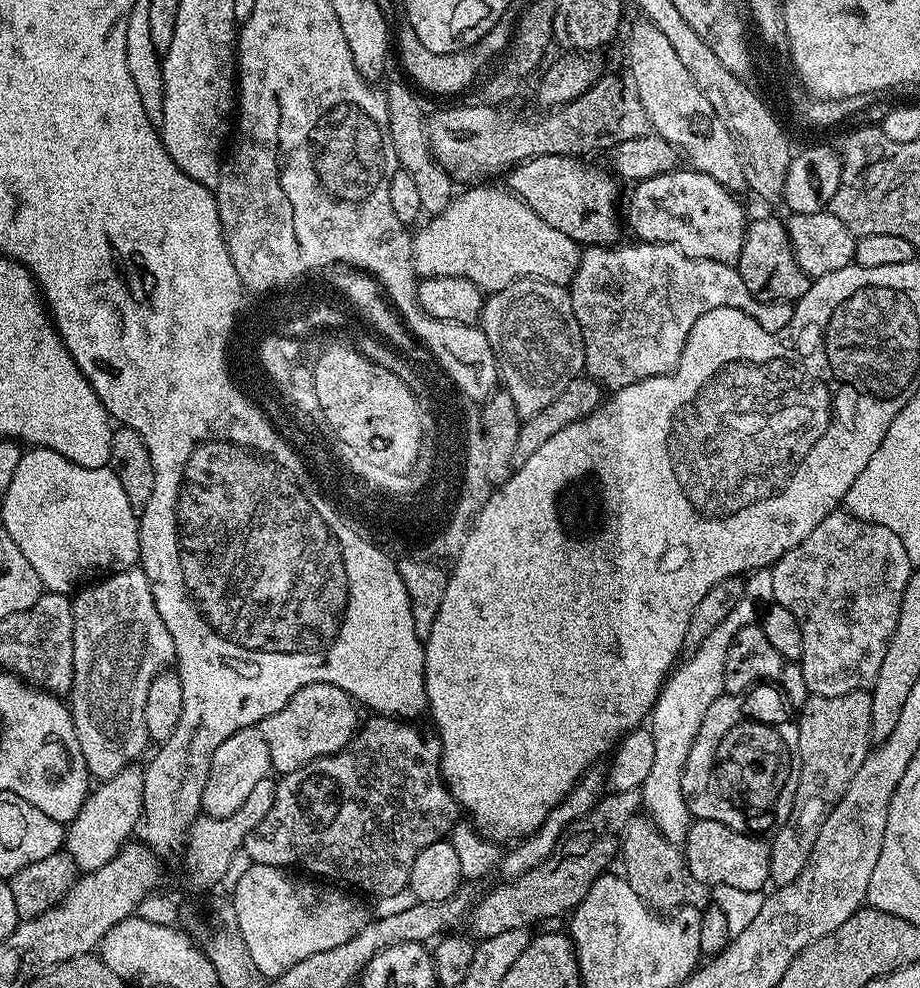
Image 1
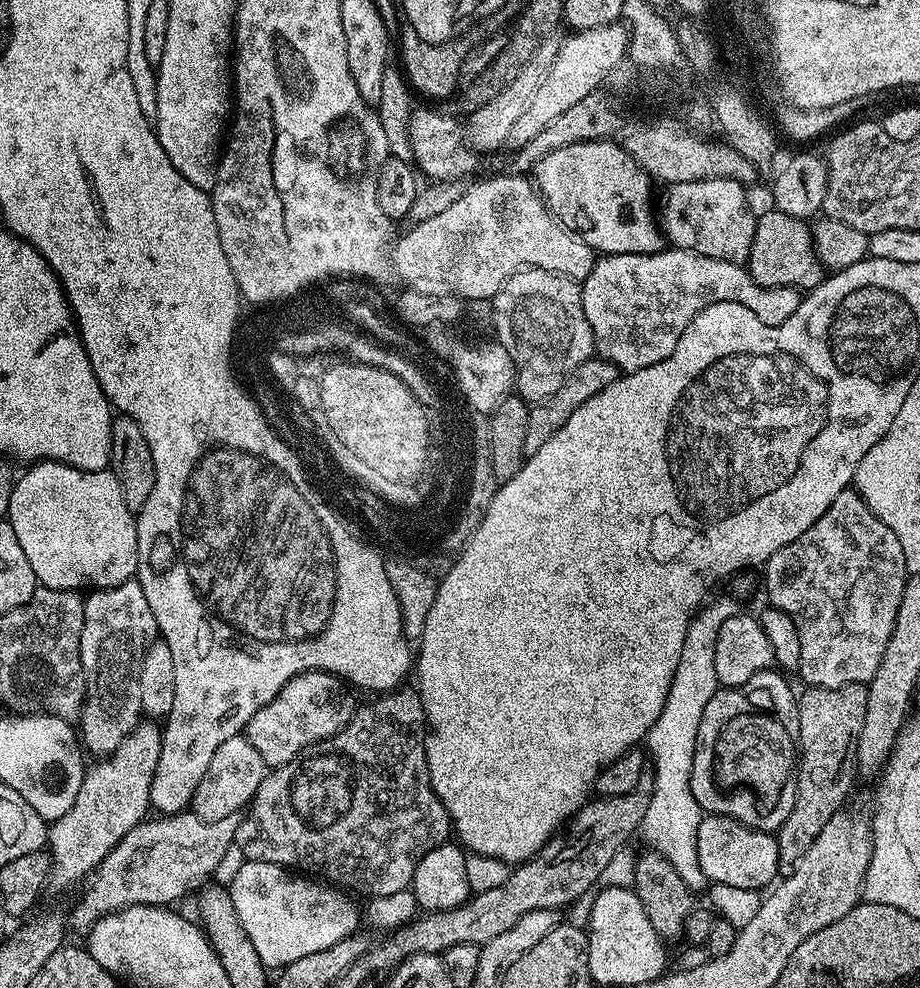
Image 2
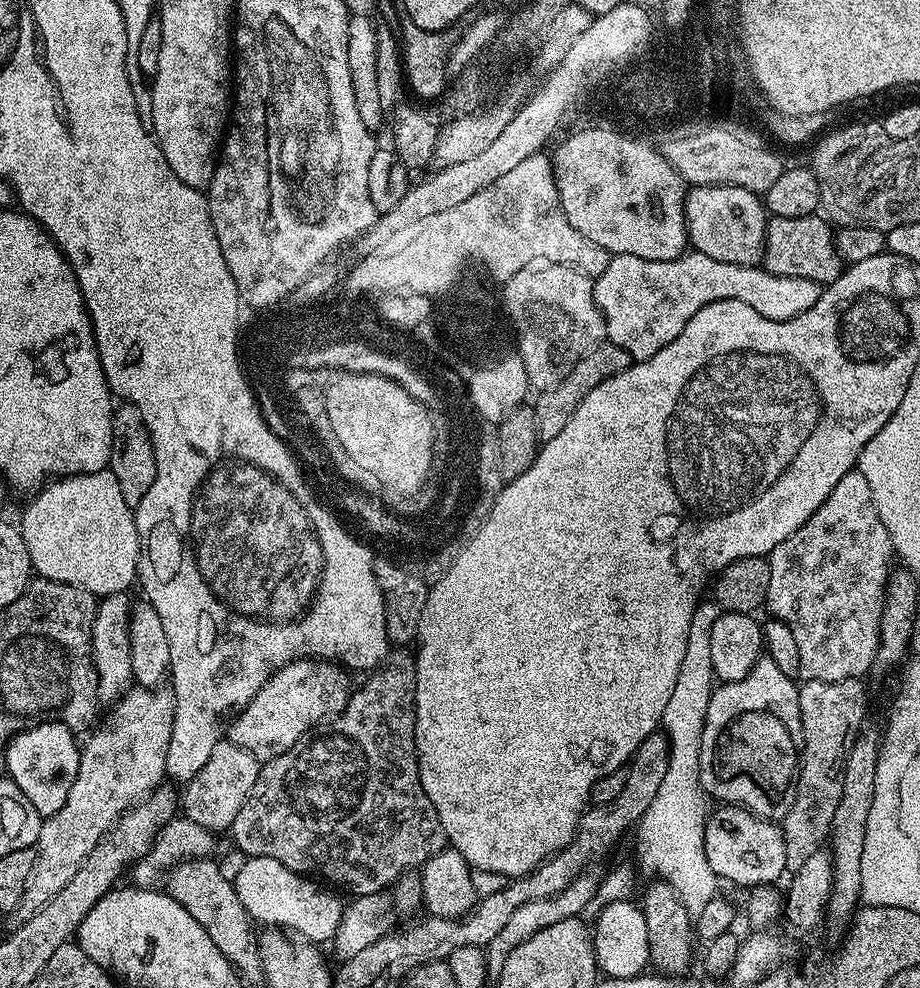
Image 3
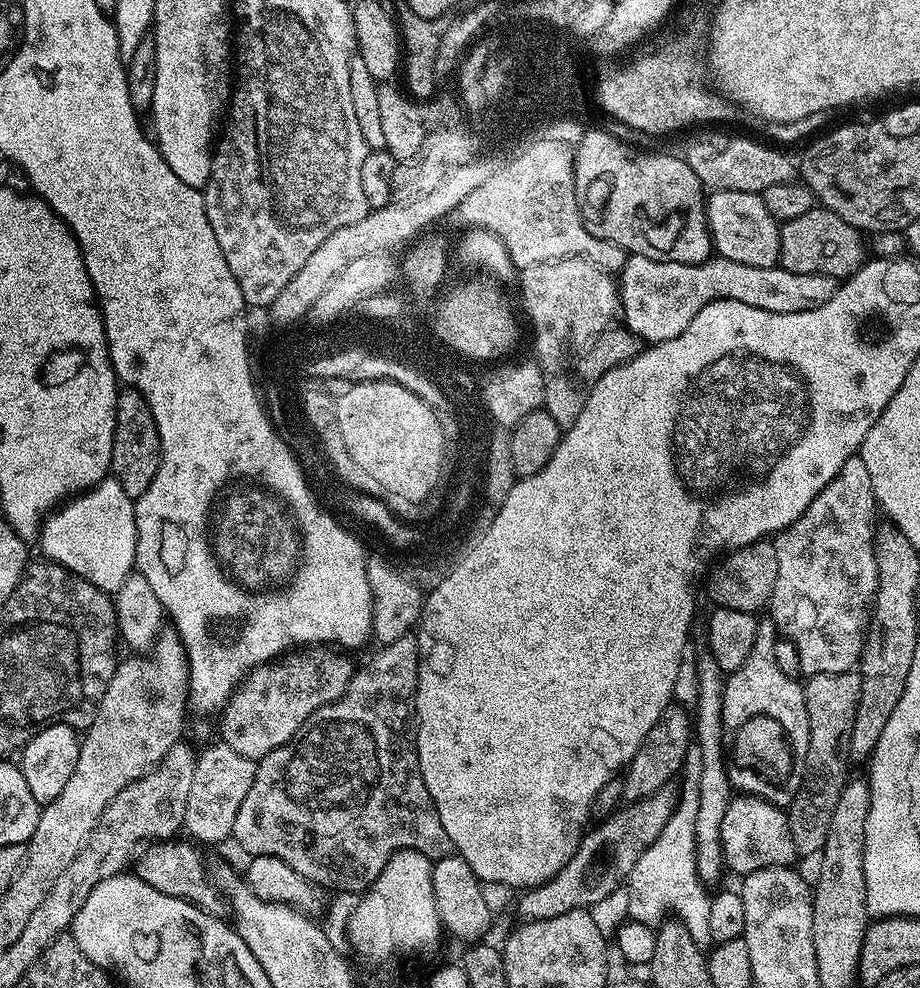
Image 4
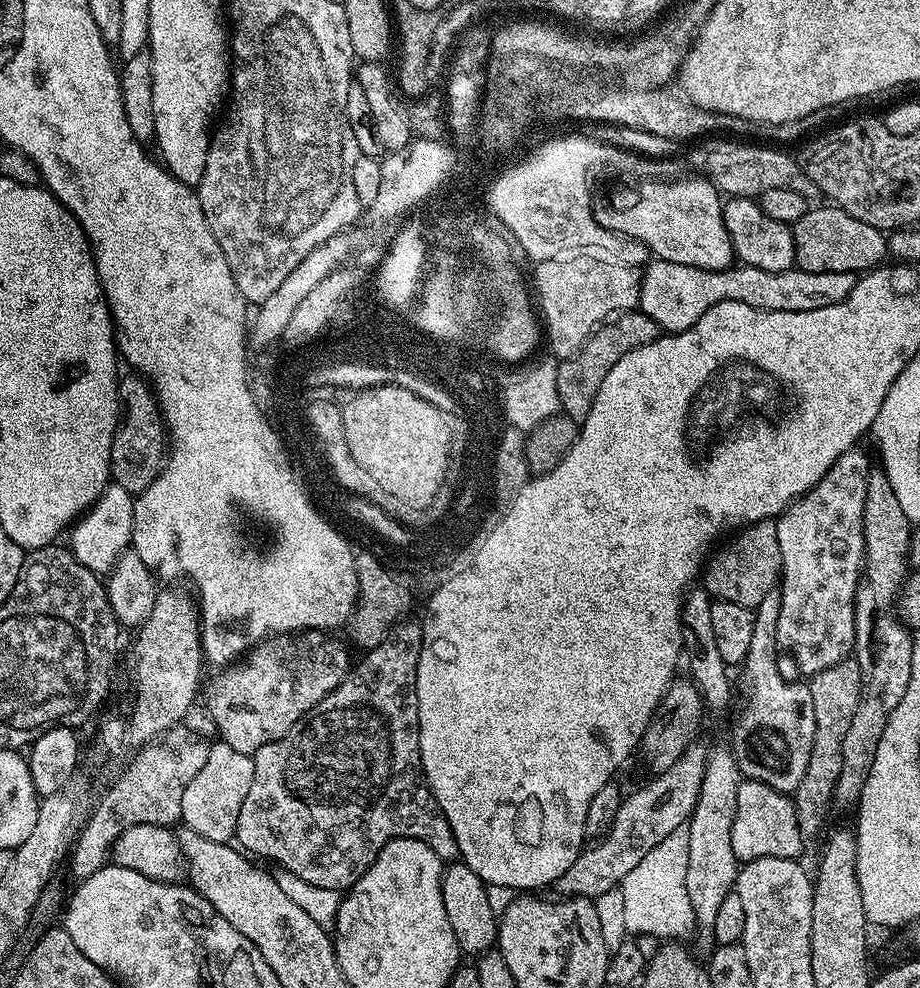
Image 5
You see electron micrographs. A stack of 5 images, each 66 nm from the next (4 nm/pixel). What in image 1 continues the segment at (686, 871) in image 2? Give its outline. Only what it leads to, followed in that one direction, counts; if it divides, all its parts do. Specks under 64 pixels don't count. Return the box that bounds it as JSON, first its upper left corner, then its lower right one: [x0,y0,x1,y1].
[642,567,771,841]

